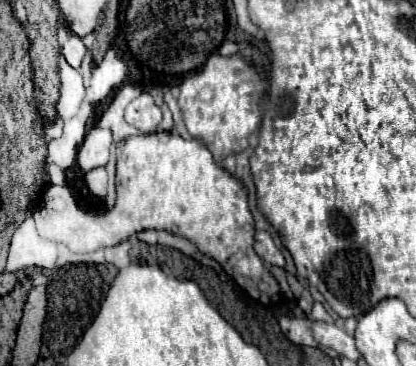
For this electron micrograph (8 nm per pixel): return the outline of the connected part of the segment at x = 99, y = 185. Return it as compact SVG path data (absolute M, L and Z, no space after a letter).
M105 167L87 171L87 173L85 173L85 181L87 181L89 191L91 191L95 197L99 197L99 199L105 197L105 193L107 193L107 171L105 171Z

